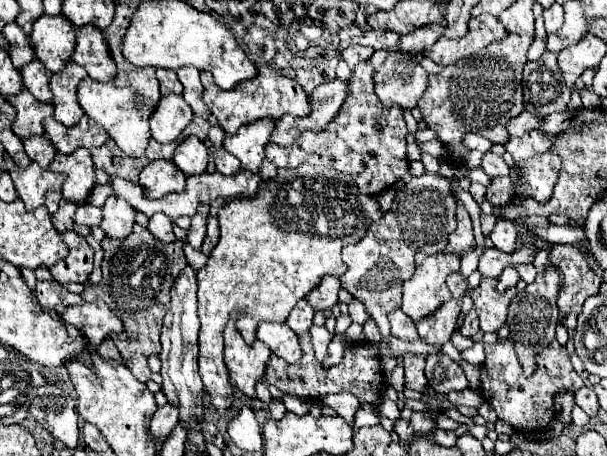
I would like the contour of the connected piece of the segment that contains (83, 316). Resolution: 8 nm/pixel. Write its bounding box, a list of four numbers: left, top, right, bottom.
[61,301,123,347]

